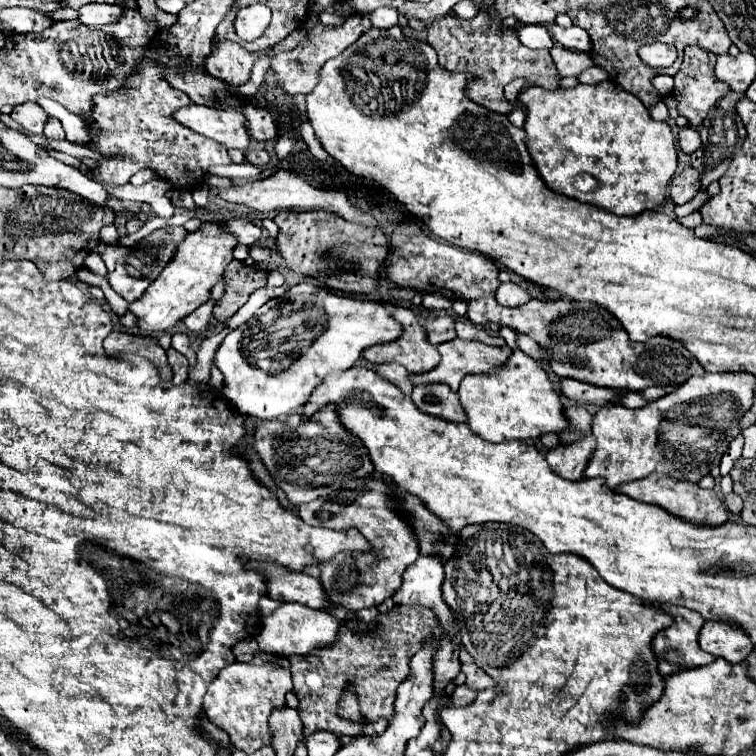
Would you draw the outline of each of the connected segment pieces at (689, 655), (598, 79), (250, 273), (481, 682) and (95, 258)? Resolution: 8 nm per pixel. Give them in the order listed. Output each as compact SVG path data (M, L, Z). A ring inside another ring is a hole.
M678 605L662 607L666 607L666 611L674 615L676 623L654 637L654 651L658 655L660 673L668 677L676 671L686 671L714 663L716 657L702 651L698 645L698 633L704 625L704 619L686 607Z
M590 67L586 71L582 71L578 77L578 83L590 83L590 85L596 85L596 83L602 83L608 79L606 71L602 71L600 67Z
M232 261L222 275L222 281L226 283L226 291L214 305L214 317L226 323L248 301L250 293L256 291L256 285L264 285L264 275L254 267L244 267L238 261Z
M476 663L462 665L462 671L464 671L464 675L466 675L466 687L470 687L470 689L474 689L474 691L494 687L492 677L490 677L488 673L484 673Z
M92 251L92 253L86 257L86 267L88 267L90 271L94 271L96 275L106 277L106 265L102 263L102 259L100 259L100 255L98 255L96 251Z

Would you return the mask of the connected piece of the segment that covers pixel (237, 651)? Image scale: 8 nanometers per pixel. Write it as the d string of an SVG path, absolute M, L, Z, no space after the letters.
M251 638L238 642L234 645L232 650L234 650L234 656L238 657L242 654L255 655L259 651L259 647L257 641L254 638Z

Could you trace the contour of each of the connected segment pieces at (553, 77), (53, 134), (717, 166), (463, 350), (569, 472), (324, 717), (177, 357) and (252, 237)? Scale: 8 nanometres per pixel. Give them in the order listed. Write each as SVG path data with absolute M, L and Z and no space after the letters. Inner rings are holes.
M480 11L474 19L462 21L454 15L446 15L428 27L428 39L426 39L438 53L438 63L448 71L460 71L460 73L472 73L474 79L466 85L466 95L494 111L494 113L510 113L512 107L508 105L504 97L504 85L510 83L516 77L526 77L532 85L540 85L544 89L556 89L560 75L552 63L552 57L548 49L528 49L524 47L514 29L502 27L502 23L496 23L490 19L486 11Z
M48 117L48 123L44 127L44 135L50 137L50 139L64 139L64 129L62 129L62 123L54 117Z
M728 91L726 97L722 97L708 113L704 123L700 125L700 137L702 137L702 147L690 155L692 167L696 167L702 173L702 189L706 189L712 181L718 181L730 167L730 159L742 149L742 143L746 139L746 129L744 123L740 121L734 105L740 101L744 93Z
M452 339L448 343L438 345L438 351L442 355L442 361L436 369L422 373L422 375L410 375L414 385L426 385L426 383L448 383L452 391L458 391L460 381L466 375L480 375L480 373L490 373L490 371L500 371L506 365L506 359L510 359L512 349L508 345L504 347L488 347L480 341L464 341L464 339Z
M584 437L582 441L576 441L572 445L558 445L556 449L550 449L546 453L546 461L550 469L568 479L568 481L580 481L584 477L584 469L590 463L590 455L594 453L594 437Z
M396 605L388 615L378 615L372 623L358 619L342 623L338 641L332 647L316 649L308 655L288 657L294 679L294 693L300 701L298 711L304 725L304 737L310 737L318 729L344 737L358 737L362 735L366 723L378 721L380 717L392 719L396 689L410 671L410 657L418 651L418 647L422 647L424 641L432 641L438 647L440 635L440 625L432 611L426 607ZM347 683L356 687L362 723L350 723L338 715L340 695Z
M170 347L170 349L168 349L168 361L170 361L172 371L174 371L172 383L174 383L174 385L184 383L184 381L188 379L188 359L186 359L182 353L178 353L176 349Z
M228 219L226 225L224 225L226 231L230 231L238 243L242 245L248 245L248 247L256 247L260 245L260 239L262 239L262 227L246 221L246 219Z

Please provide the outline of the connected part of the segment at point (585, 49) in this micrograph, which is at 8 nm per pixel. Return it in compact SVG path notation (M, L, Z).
M550 25L548 31L550 31L550 33L554 35L554 39L556 39L560 45L564 45L566 49L582 51L582 53L590 53L590 49L592 49L590 35L588 35L584 29L576 27L576 25L572 25L570 29L562 29L562 27L558 27L558 25Z

